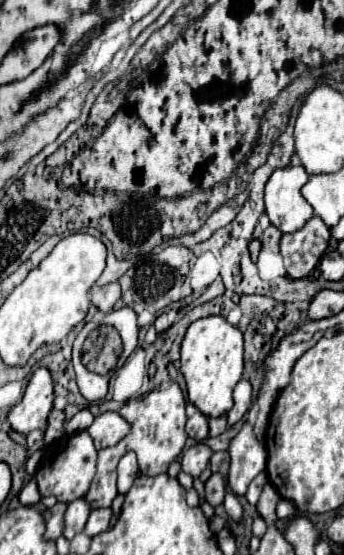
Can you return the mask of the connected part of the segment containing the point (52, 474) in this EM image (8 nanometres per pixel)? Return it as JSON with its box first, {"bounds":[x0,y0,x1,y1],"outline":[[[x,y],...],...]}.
{"bounds":[36,430,96,502],"outline":[[[86,430],[70,434],[54,452],[50,452],[36,472],[36,482],[42,496],[56,496],[58,502],[74,502],[86,494],[96,474],[96,448]]]}

